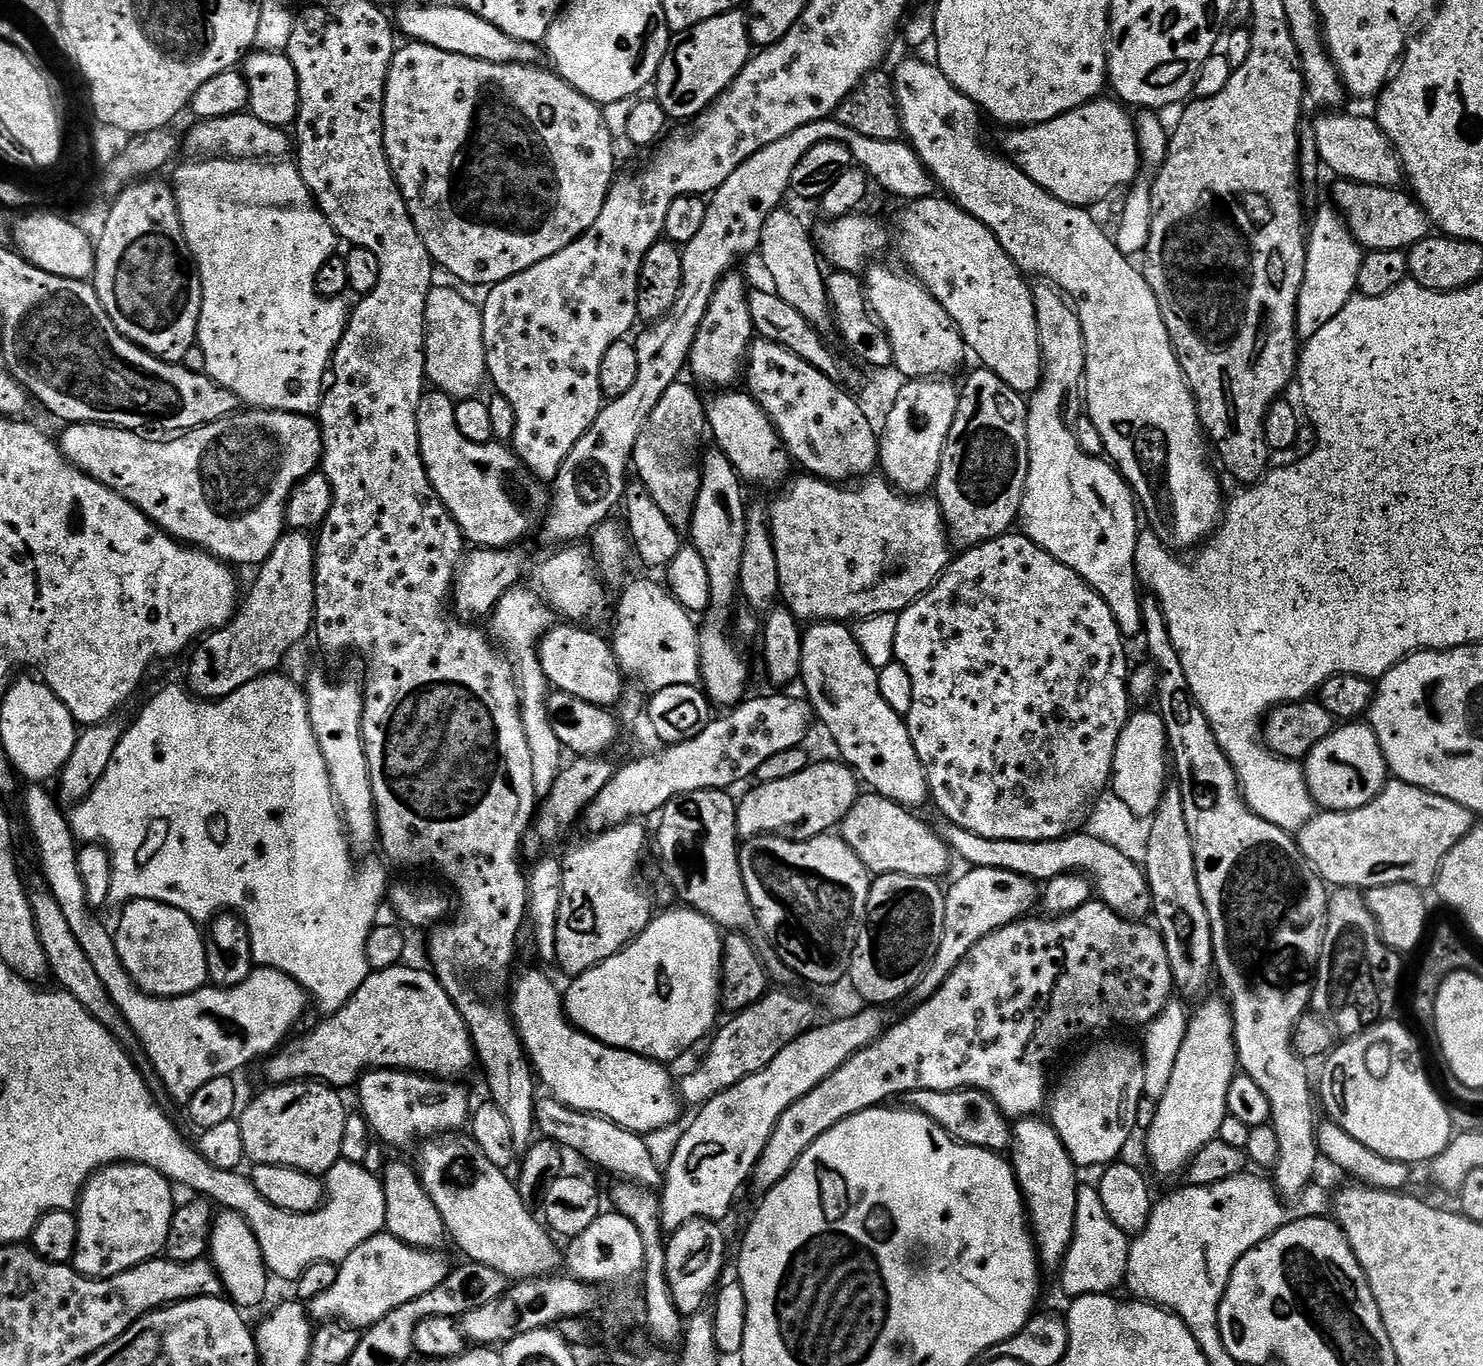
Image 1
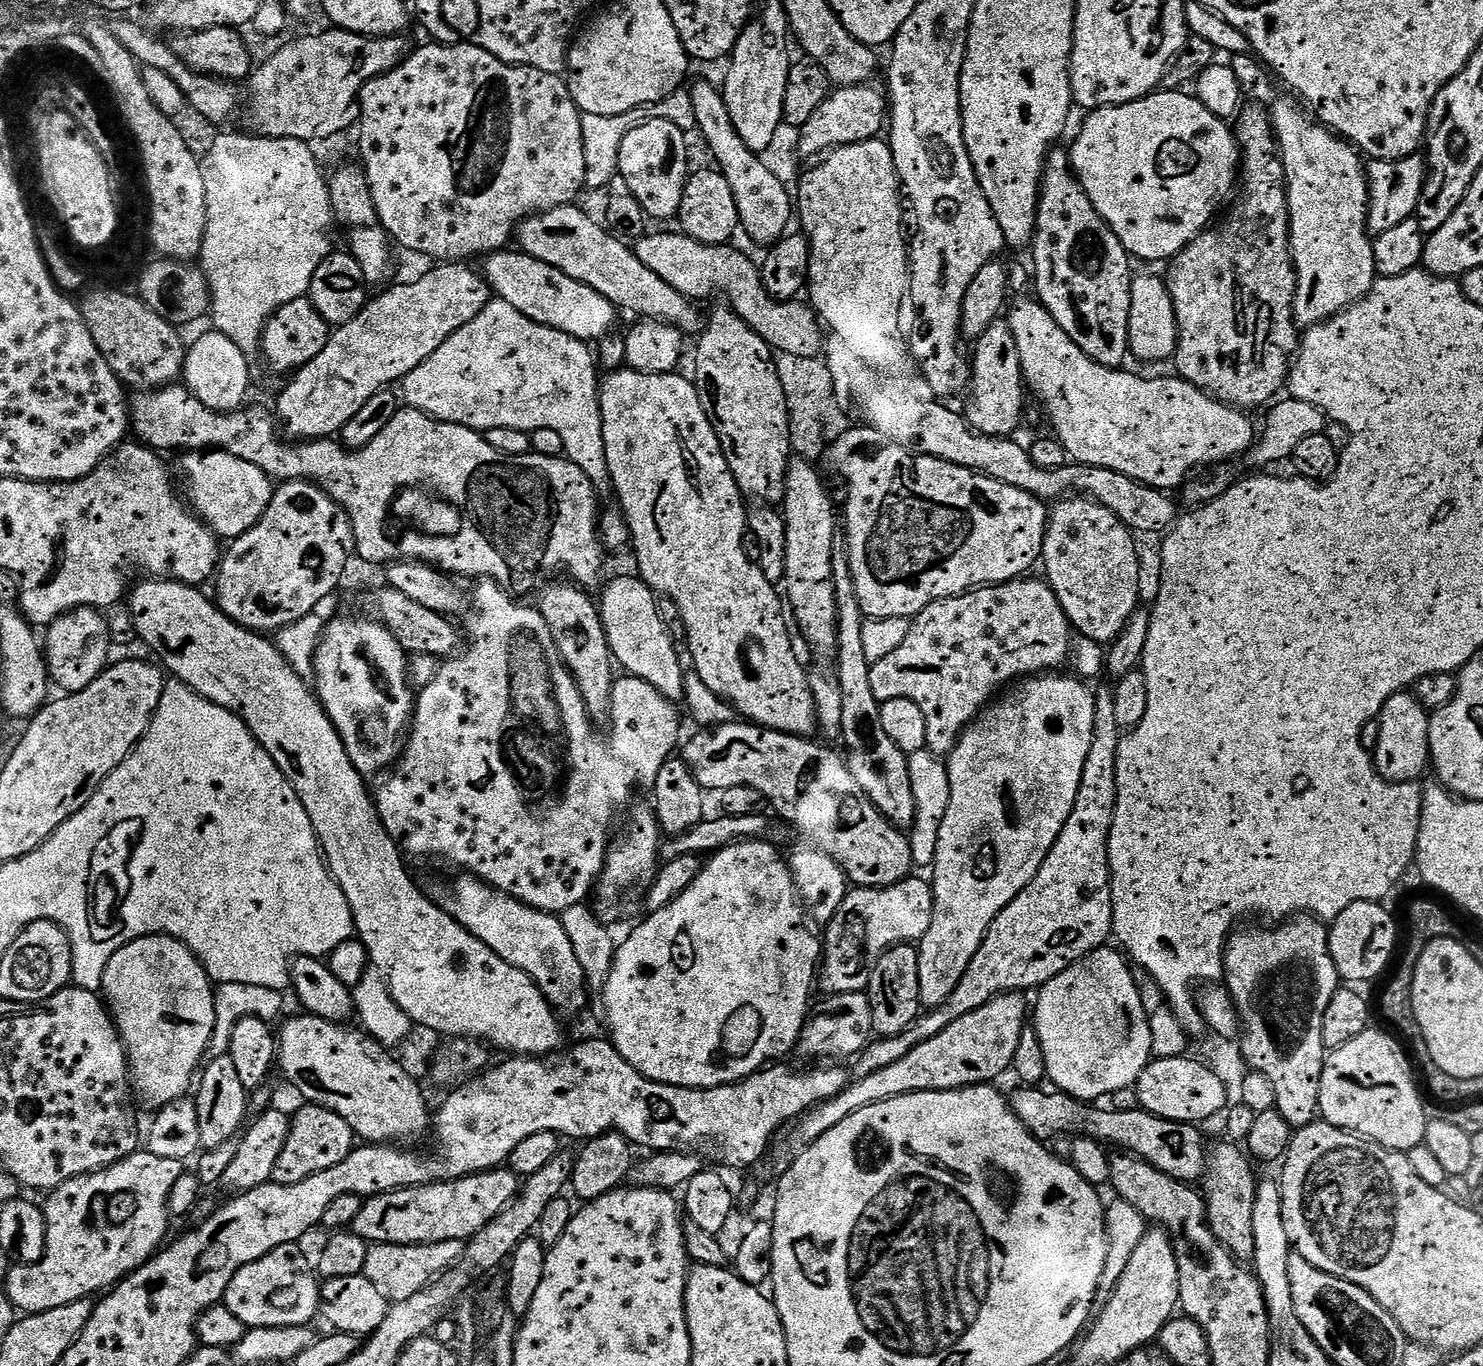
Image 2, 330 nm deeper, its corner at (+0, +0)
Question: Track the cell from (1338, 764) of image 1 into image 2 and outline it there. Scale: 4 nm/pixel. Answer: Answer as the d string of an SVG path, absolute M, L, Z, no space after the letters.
M1408 690L1395 692L1384 703L1379 714L1380 730L1378 744L1374 751L1376 768L1395 784L1411 784L1419 781L1424 771L1429 771L1432 755L1430 754L1430 713L1418 702L1418 698Z

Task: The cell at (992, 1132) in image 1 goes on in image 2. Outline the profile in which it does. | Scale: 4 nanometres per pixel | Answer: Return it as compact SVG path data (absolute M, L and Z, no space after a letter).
M1020 1086L1010 1096L1014 1114L1018 1114L1018 1118L1037 1140L1048 1142L1054 1134L1070 1134L1075 1138L1088 1136L1102 1145L1120 1148L1116 1150L1123 1150L1137 1156L1139 1160L1145 1160L1175 1180L1196 1182L1192 1180L1199 1181L1205 1175L1209 1149L1206 1144L1204 1148L1204 1136L1197 1125L1158 1118L1139 1106L1128 1108L1125 1112L1111 1112L1108 1108L1100 1108L1104 1106L1075 1100L1065 1092L1043 1092L1042 1089L1040 1086Z

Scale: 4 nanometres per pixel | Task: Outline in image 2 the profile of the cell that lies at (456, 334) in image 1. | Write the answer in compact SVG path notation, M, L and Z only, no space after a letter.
M493 298L488 301L487 306L482 310L482 314L478 314L478 318L470 318L470 322L466 322L466 326L462 326L462 330L450 334L450 338L446 338L446 342L442 342L442 346L438 346L438 350L434 350L434 354L430 354L430 358L426 358L426 362L422 362L422 366L418 366L418 370L410 370L410 374L404 377L402 381L402 387L404 387L402 400L407 407L417 408L418 411L425 412L427 416L432 416L436 420L466 426L481 434L494 430L498 426L507 426L509 430L522 430L529 434L552 431L560 439L561 446L564 447L563 455L572 463L578 465L590 477L597 489L604 490L604 488L609 487L610 481L608 467L606 466L606 446L602 442L600 389L598 387L598 375L596 376L596 372L598 373L598 360L593 349L591 352L588 348L591 347L585 341L574 338L562 330L554 330L548 324L534 322L530 318L526 318L518 310L514 310L514 306L510 306L510 302Z

